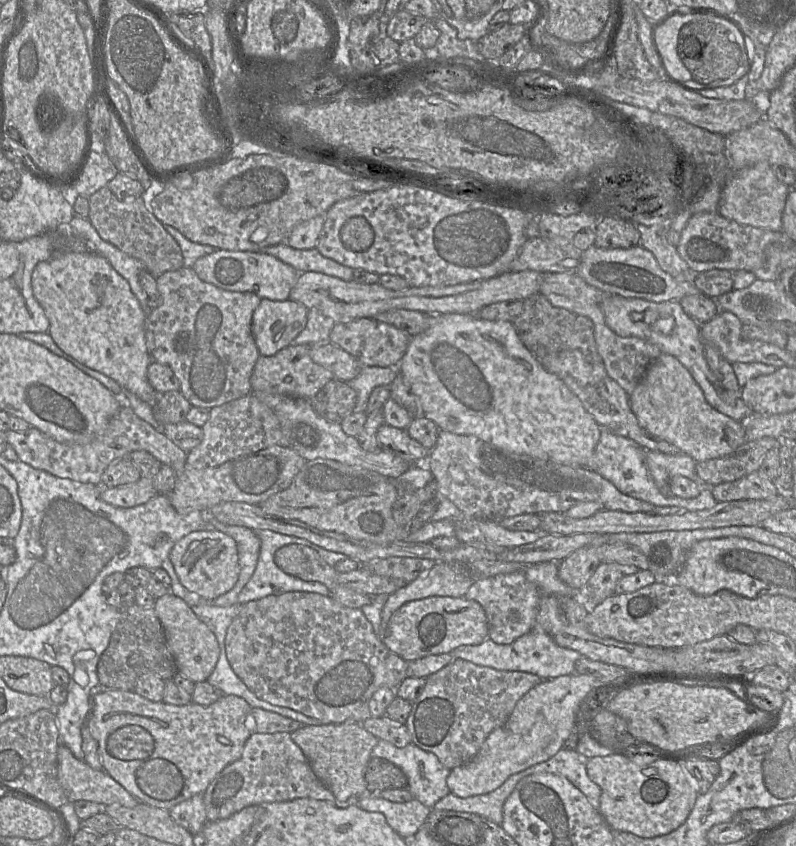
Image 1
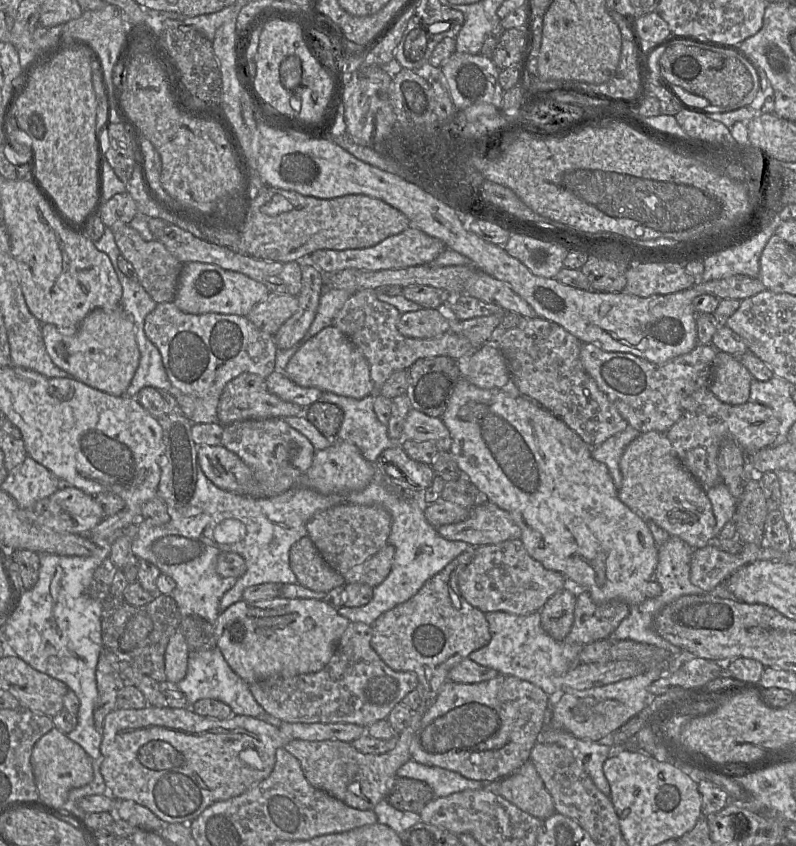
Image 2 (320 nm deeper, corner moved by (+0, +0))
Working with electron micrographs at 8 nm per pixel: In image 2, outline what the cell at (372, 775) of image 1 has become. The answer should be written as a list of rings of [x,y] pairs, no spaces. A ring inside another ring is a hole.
[[[398,776],[386,796],[386,800],[397,810],[417,814],[434,798],[432,788],[424,781]]]

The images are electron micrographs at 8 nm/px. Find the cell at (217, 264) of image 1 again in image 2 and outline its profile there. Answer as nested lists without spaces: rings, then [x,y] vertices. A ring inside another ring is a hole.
[[[189,262],[183,264],[173,302],[187,314],[219,313],[247,316],[269,293],[269,289],[263,283],[242,273],[223,269],[216,264]]]

